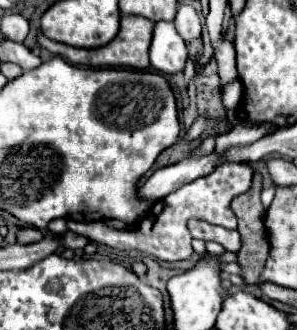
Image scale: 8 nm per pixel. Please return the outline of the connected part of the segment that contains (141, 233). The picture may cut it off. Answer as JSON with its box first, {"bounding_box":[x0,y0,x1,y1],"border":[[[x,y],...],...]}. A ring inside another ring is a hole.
{"bounding_box":[67,163,253,261],"border":[[[223,163],[211,175],[195,179],[193,183],[183,185],[181,189],[177,189],[177,191],[169,193],[167,197],[163,197],[161,201],[157,201],[149,209],[149,215],[137,225],[137,229],[111,231],[101,221],[99,223],[67,221],[67,229],[73,233],[79,233],[79,235],[85,235],[91,241],[115,247],[115,249],[127,249],[127,251],[137,249],[137,251],[141,251],[145,255],[153,255],[155,259],[161,259],[161,261],[183,261],[193,255],[193,247],[191,247],[193,237],[189,235],[187,221],[201,219],[201,221],[221,225],[226,229],[237,229],[237,217],[231,211],[231,201],[237,195],[247,193],[251,189],[251,179],[253,179],[253,173],[247,163]]]}

